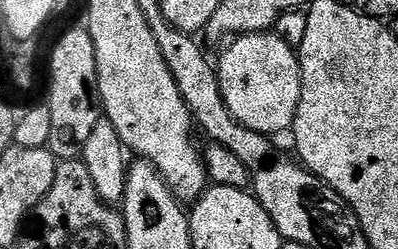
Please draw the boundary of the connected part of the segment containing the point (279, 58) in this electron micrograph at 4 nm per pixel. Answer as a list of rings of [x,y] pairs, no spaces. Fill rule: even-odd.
[[[273,32],[243,34],[235,37],[227,46],[230,47],[223,52],[222,59],[217,59],[216,69],[220,92],[224,96],[224,104],[228,104],[228,112],[232,112],[234,119],[249,130],[267,136],[279,136],[285,130],[287,133],[294,125],[302,87],[302,73],[295,47],[284,44],[284,40],[280,40]]]

